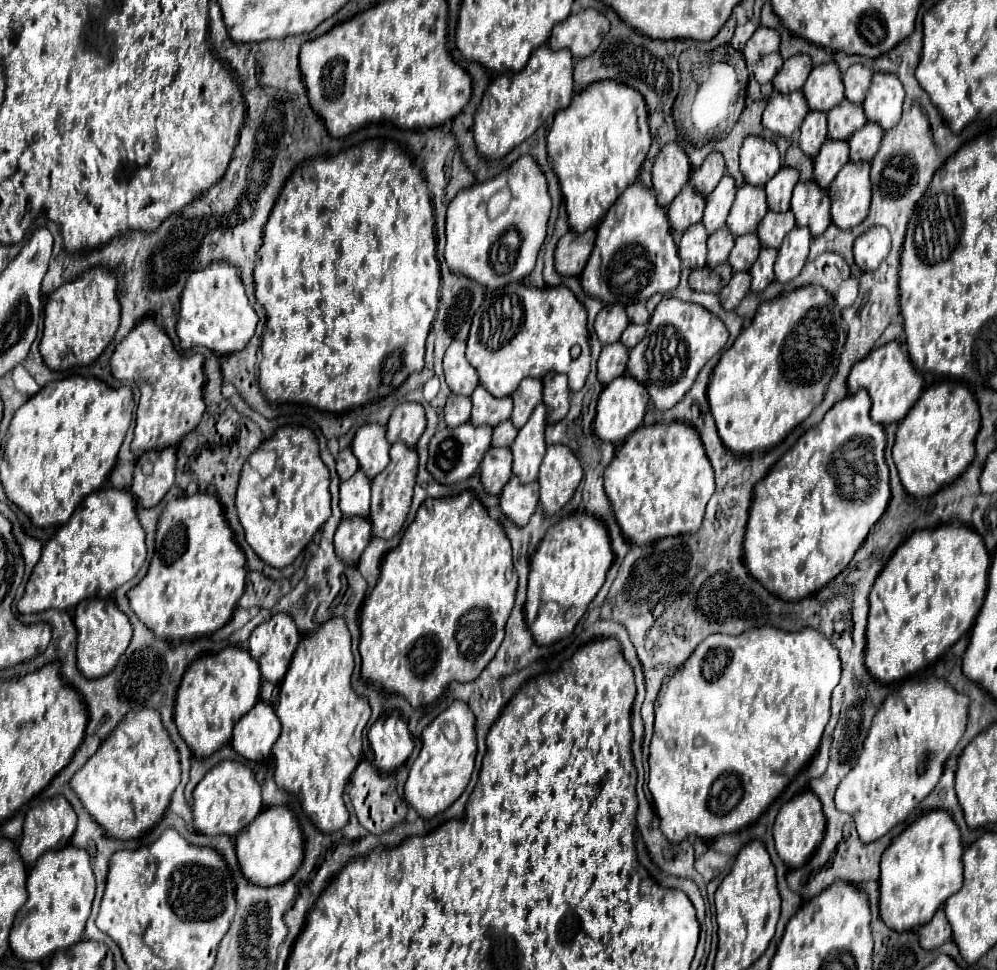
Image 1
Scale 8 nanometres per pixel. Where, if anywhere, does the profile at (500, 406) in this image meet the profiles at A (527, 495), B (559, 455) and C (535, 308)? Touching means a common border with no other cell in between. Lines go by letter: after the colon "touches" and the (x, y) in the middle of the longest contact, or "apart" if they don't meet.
A: apart
B: apart
C: touches (491, 393)

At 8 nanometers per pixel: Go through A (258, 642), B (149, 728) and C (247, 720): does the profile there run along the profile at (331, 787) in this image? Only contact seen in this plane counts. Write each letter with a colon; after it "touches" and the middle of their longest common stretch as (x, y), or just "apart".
A: touches (291, 658)
B: apart
C: touches (280, 730)

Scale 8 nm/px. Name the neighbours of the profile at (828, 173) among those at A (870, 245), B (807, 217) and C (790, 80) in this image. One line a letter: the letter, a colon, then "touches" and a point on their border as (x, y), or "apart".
A: apart
B: touches (819, 185)
C: apart

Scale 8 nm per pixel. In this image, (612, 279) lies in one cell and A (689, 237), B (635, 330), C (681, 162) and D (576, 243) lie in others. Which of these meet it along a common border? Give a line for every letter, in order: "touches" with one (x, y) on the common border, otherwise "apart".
A: touches (678, 253)
B: apart
C: touches (656, 200)
D: touches (591, 252)

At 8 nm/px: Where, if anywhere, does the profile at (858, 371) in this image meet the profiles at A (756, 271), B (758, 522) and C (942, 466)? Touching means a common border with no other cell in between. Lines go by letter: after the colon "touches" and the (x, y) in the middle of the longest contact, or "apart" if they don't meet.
A: apart
B: touches (870, 404)
C: touches (911, 406)

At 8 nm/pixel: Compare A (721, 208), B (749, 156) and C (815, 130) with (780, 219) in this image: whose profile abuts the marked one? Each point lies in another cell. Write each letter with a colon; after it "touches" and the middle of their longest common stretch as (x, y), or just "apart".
A: apart
B: apart
C: apart

